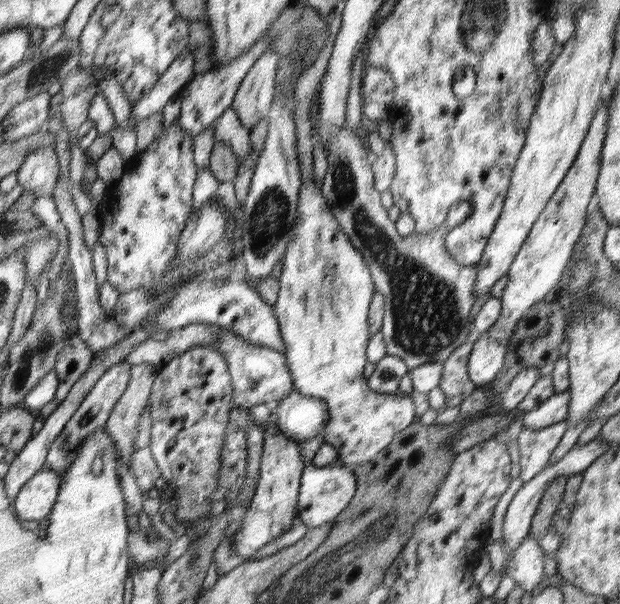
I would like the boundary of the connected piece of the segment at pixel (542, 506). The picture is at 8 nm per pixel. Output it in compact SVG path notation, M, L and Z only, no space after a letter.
M563 475L552 481L550 486L548 486L548 489L544 492L542 499L539 500L536 514L533 516L530 529L531 536L535 536L539 539L548 532L551 518L556 512L558 503L564 496L567 482L568 478Z

